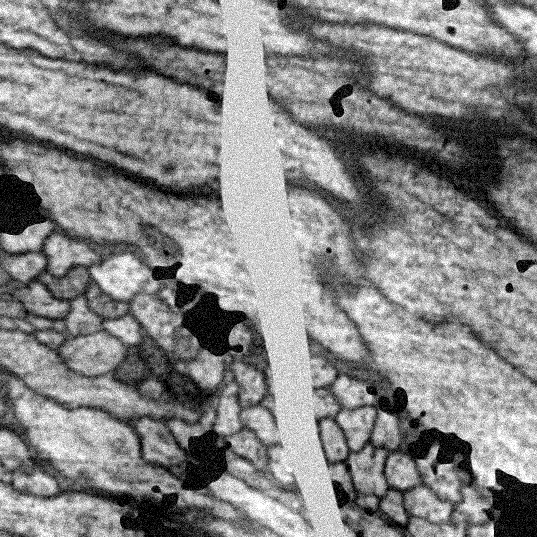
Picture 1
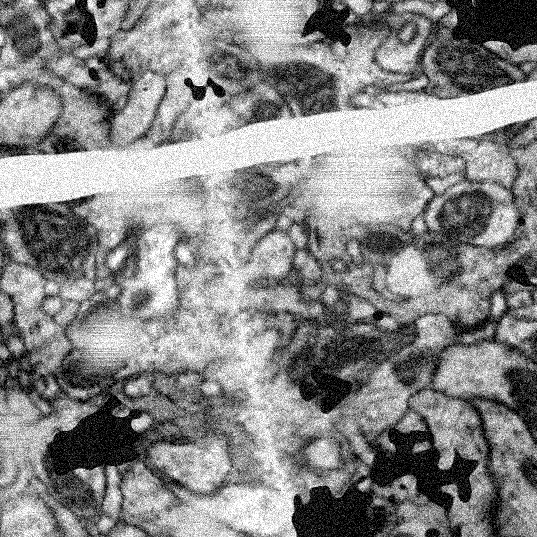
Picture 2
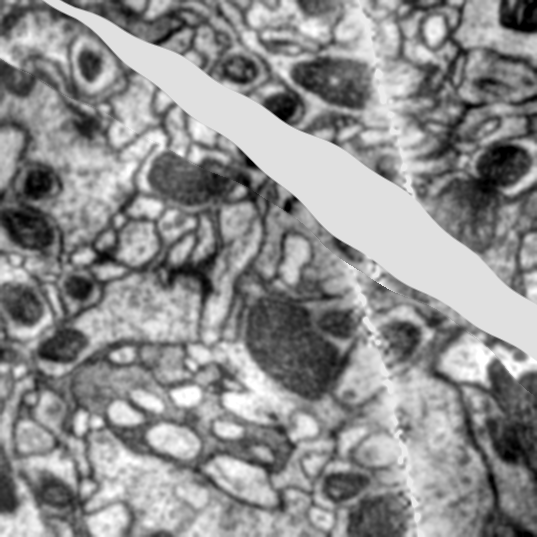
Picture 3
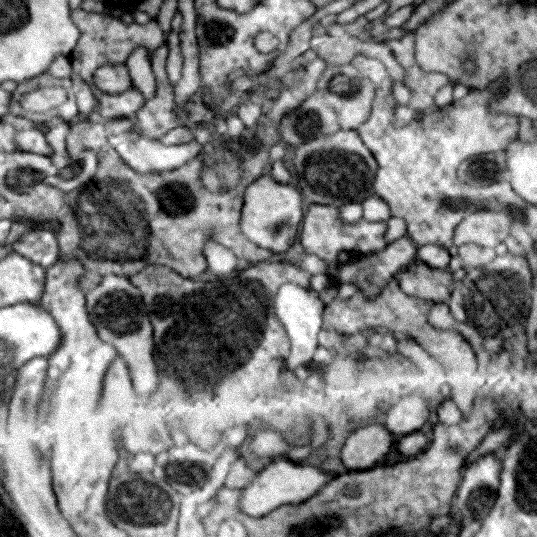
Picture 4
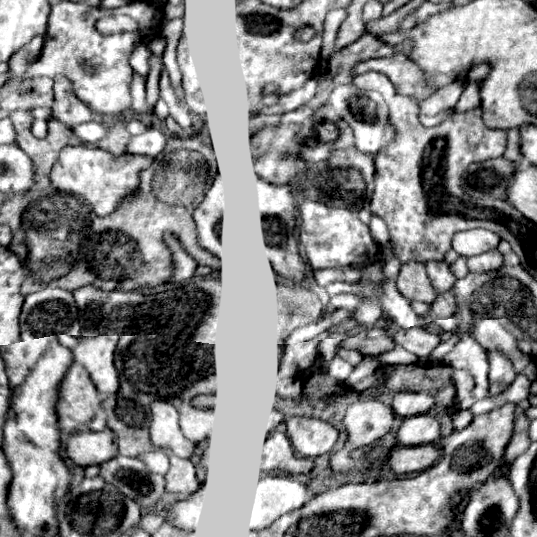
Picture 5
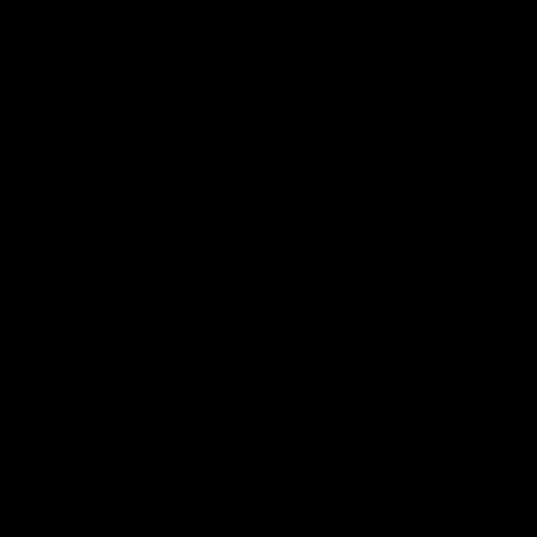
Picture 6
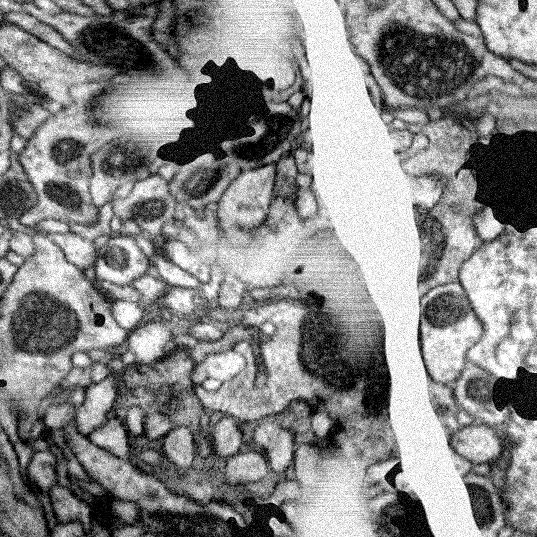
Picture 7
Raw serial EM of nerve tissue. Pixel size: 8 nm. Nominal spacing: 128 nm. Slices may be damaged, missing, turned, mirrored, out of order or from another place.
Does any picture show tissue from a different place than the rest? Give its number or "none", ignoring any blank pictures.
1

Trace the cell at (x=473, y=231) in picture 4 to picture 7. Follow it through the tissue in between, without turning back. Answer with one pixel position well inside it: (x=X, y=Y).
(x=82, y=253)

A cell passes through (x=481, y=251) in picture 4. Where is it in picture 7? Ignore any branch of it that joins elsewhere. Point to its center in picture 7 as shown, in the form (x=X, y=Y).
(x=21, y=244)

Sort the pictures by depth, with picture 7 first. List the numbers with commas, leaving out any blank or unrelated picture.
7, 5, 4, 3, 2

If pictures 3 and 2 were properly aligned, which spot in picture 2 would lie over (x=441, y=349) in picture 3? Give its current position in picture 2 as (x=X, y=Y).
(x=473, y=364)

